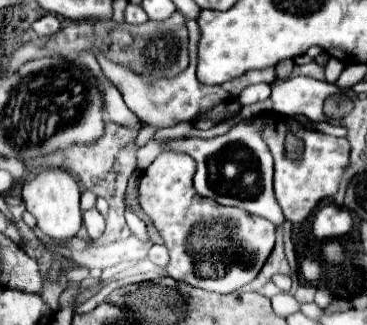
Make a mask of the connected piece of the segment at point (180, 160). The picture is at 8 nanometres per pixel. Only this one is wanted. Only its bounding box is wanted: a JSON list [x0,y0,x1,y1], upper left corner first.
[138,153,274,293]

